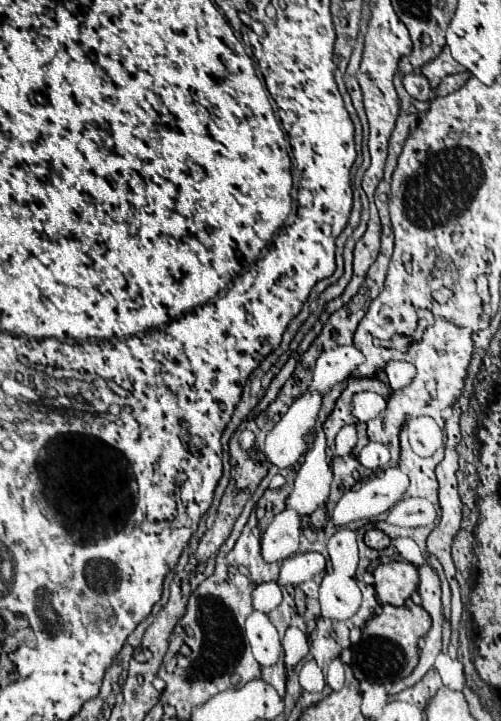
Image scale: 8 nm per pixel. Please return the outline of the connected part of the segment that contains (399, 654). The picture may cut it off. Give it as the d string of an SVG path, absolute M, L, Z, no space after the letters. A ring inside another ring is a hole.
M407 600L401 608L385 604L383 612L379 616L373 616L365 624L361 632L361 640L351 646L351 652L353 652L351 670L355 678L387 684L387 682L395 682L409 676L409 672L413 672L419 660L417 642L421 636L427 634L429 628L431 628L431 616L421 606L413 604L411 600Z

